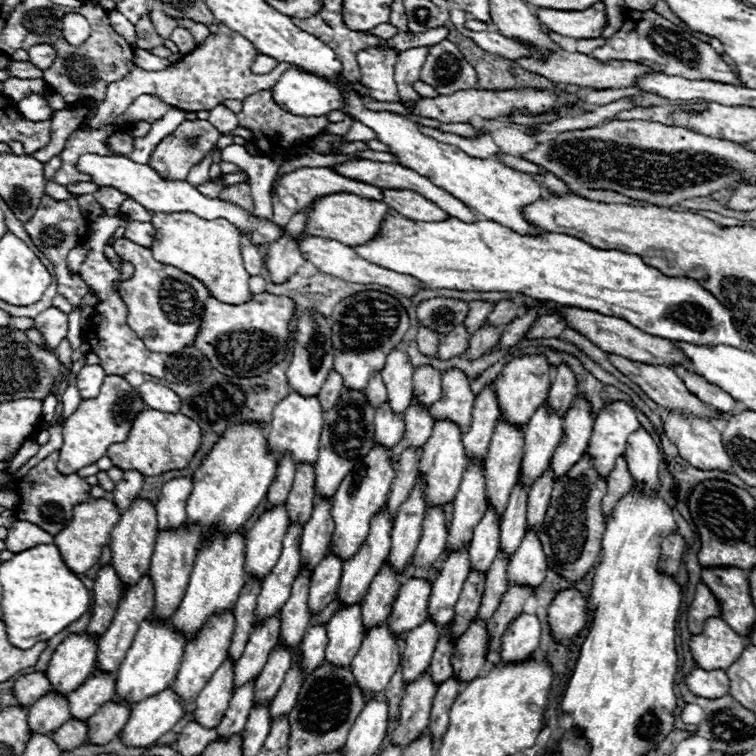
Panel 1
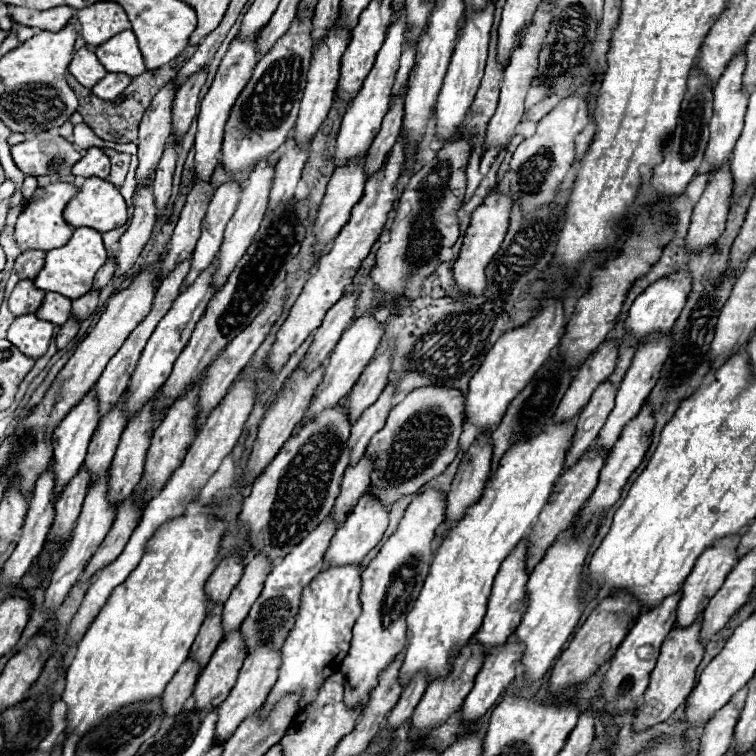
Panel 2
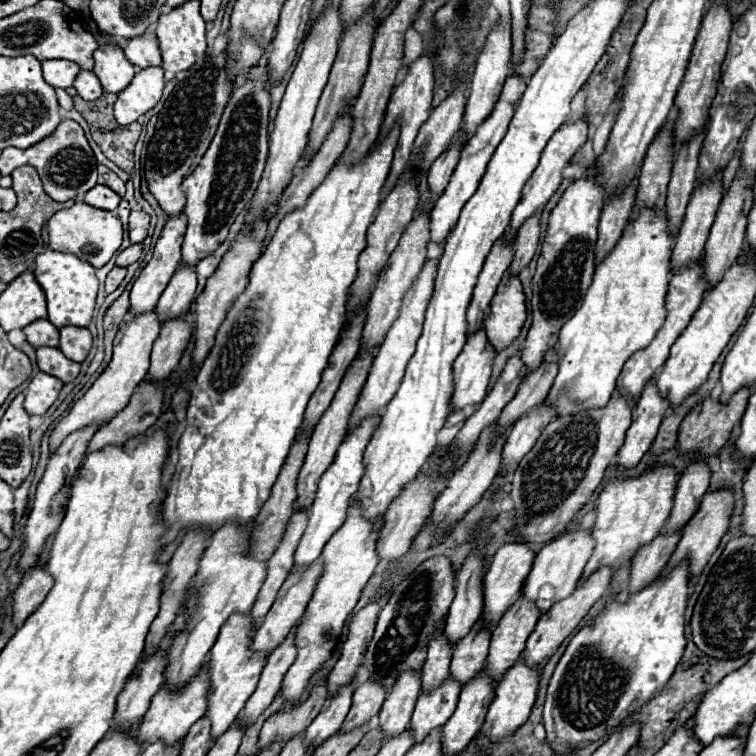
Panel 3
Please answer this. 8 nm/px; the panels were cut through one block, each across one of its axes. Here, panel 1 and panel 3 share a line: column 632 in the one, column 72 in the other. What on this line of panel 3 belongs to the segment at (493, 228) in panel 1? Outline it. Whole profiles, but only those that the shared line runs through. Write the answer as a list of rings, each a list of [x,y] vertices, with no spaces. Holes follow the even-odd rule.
[[[46,250],[44,254],[38,254],[32,266],[34,278],[42,286],[46,300],[48,300],[48,320],[54,322],[54,326],[82,326],[88,328],[94,312],[96,292],[98,292],[98,278],[96,268],[92,268],[88,262],[82,262],[74,254],[62,254],[56,250]]]

